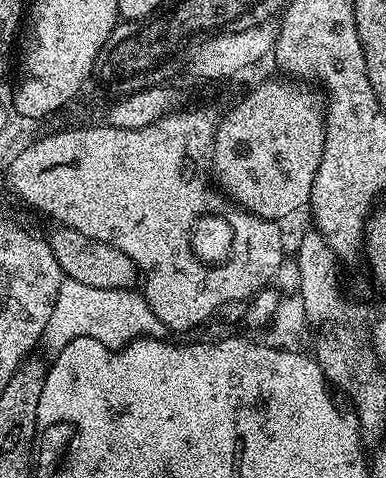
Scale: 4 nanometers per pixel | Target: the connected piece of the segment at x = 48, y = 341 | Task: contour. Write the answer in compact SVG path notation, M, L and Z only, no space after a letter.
M67 278L57 292L57 304L53 304L53 316L45 324L41 346L50 352L65 348L78 338L92 338L112 348L128 346L138 338L163 338L165 327L153 312L153 308L143 299L142 293L130 290L110 290L109 288L89 288L77 280Z

